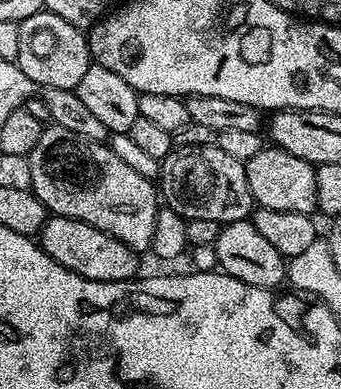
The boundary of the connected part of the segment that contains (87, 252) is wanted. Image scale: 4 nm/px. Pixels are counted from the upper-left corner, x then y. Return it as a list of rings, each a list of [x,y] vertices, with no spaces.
[[[49,215],[38,233],[38,240],[46,254],[54,258],[54,262],[66,266],[87,280],[118,282],[133,279],[139,273],[136,271],[140,268],[141,257],[133,248],[126,246],[118,238],[74,218]]]

